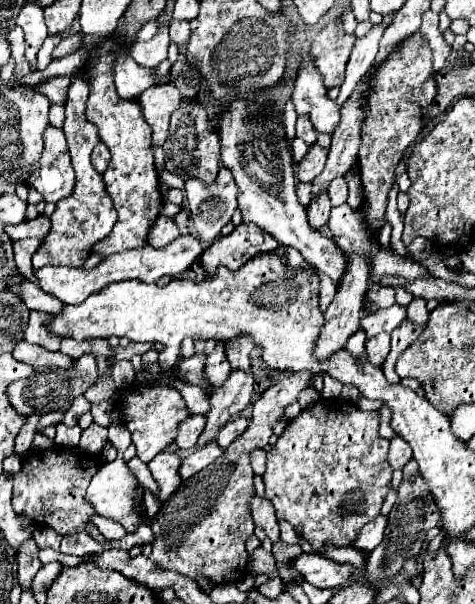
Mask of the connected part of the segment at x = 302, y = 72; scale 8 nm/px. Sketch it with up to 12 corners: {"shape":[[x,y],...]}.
{"shape":[[303,54],[293,104],[317,132],[333,134],[341,108],[327,98],[323,76]]}

